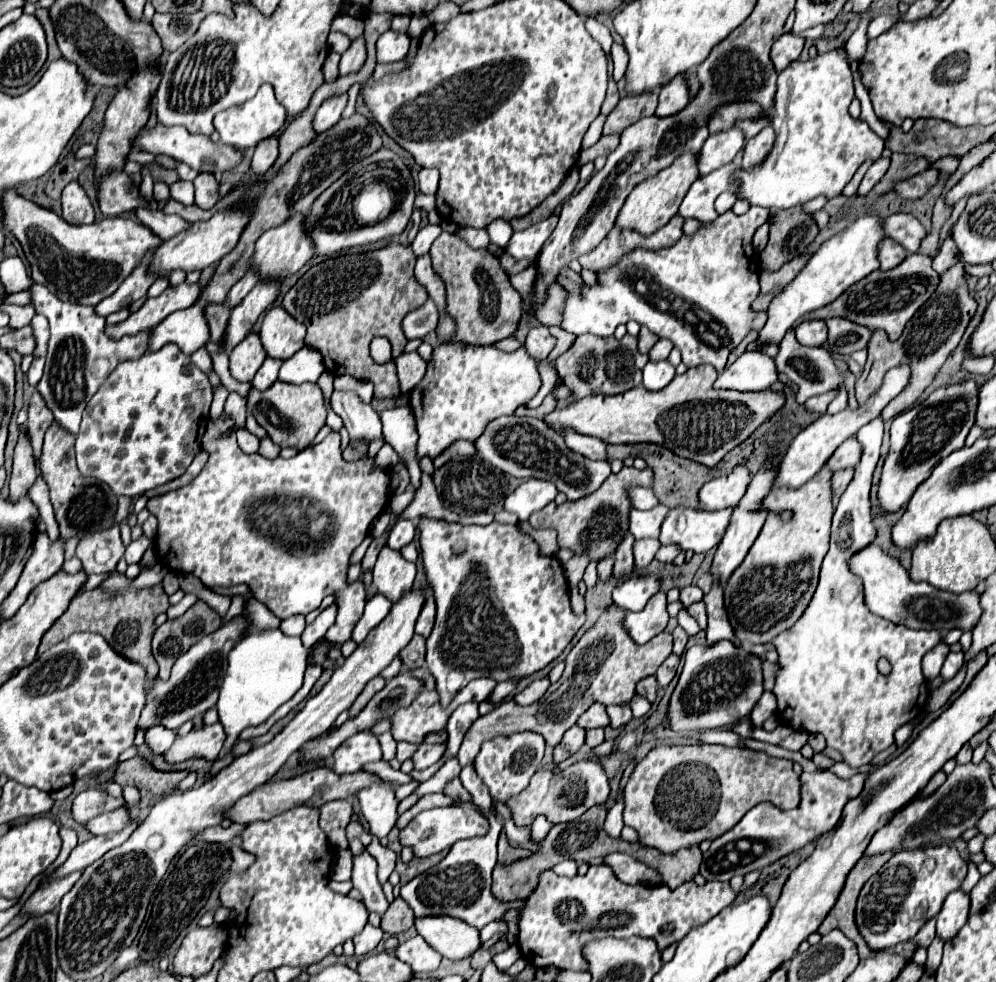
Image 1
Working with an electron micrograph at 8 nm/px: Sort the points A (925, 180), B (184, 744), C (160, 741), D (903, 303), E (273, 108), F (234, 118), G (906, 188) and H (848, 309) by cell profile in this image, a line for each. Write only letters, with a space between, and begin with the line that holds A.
A G
B
C
D H
E F

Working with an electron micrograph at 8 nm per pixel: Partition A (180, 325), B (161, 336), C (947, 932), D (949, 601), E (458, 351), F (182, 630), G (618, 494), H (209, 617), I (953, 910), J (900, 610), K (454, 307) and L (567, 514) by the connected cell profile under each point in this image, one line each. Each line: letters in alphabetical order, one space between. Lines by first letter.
A B
C I
D J
E
F H
G L
K

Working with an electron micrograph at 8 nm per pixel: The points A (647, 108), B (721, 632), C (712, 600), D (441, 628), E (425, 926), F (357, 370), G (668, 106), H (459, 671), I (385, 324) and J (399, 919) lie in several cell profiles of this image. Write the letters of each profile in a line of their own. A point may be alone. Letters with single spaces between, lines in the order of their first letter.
A
B C
D H
E
F I
G
J

